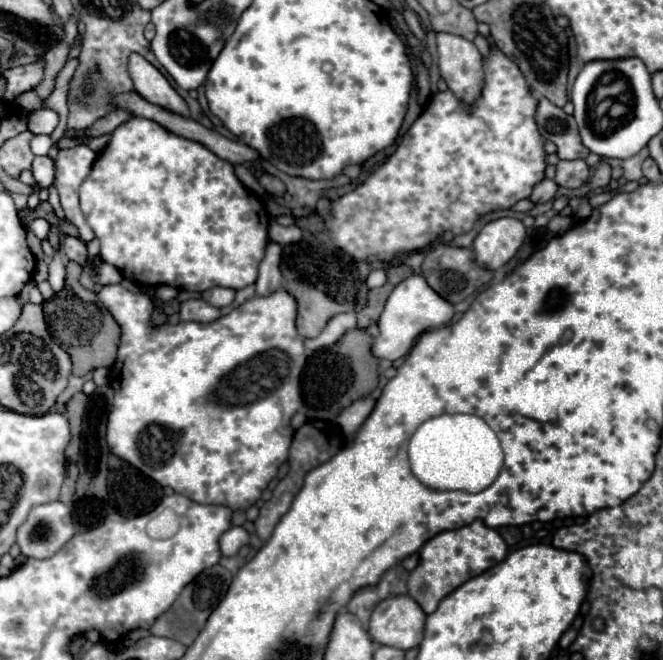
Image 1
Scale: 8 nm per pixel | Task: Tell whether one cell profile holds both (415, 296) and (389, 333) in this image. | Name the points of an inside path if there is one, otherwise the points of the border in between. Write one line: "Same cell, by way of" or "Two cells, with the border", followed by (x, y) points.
Same cell, by way of (408, 318)

